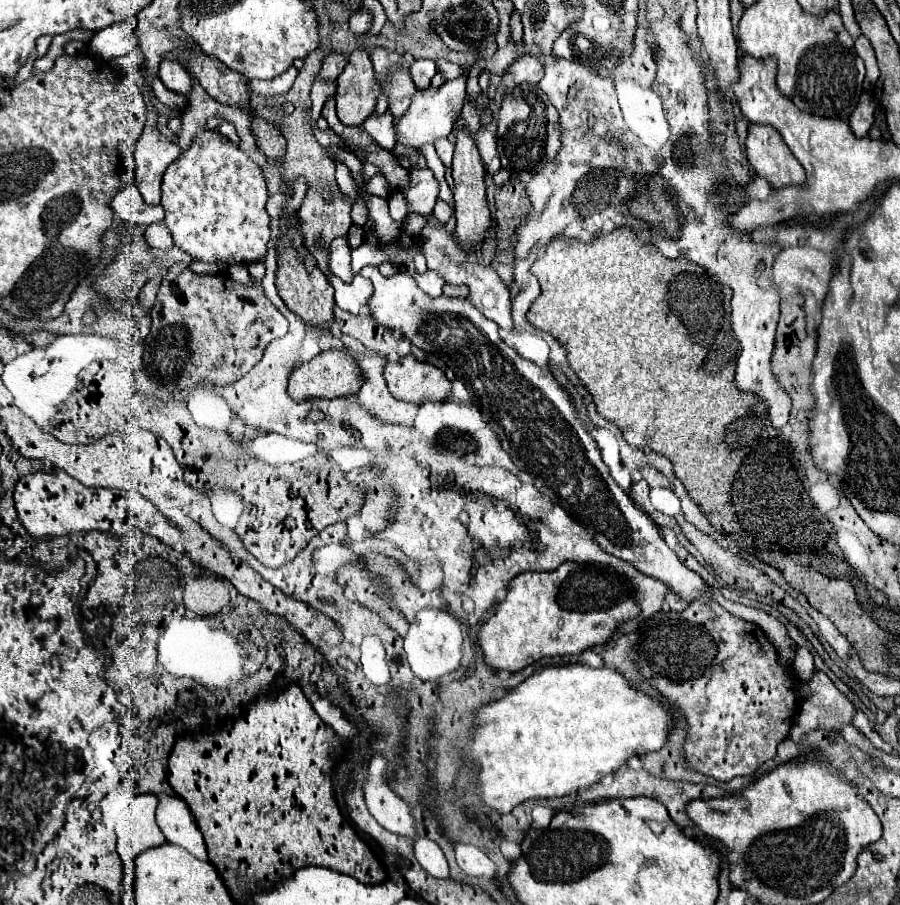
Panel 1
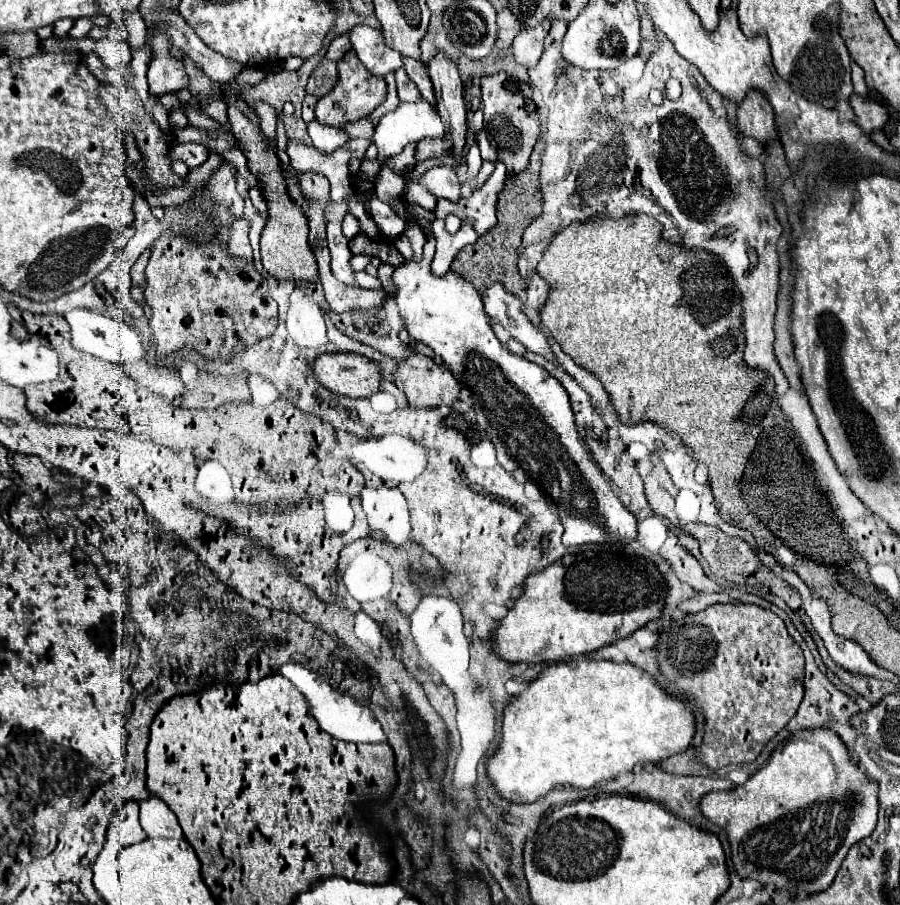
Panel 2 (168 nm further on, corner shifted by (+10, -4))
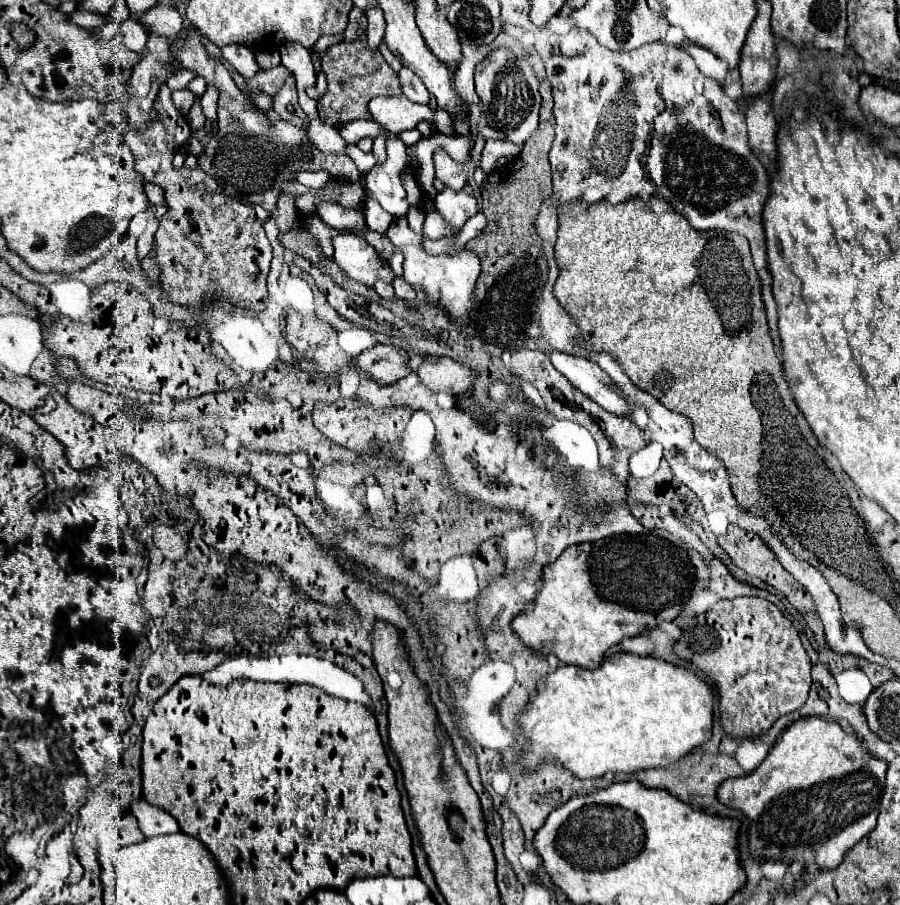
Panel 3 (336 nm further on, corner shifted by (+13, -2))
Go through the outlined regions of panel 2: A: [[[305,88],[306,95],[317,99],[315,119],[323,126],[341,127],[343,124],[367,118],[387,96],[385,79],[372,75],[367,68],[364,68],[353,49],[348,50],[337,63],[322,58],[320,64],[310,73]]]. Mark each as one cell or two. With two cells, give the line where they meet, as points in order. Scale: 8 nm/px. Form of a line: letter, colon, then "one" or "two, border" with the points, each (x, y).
A: two, border (337, 63), (336, 83), (329, 92), (317, 99)

